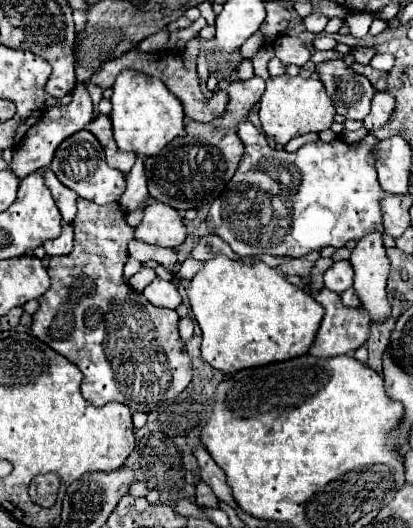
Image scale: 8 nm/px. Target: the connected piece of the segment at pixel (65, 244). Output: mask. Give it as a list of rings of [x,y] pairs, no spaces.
[[[64,225],[60,237],[46,241],[42,247],[44,247],[44,251],[46,251],[50,257],[54,257],[54,255],[66,255],[66,253],[72,251],[72,239],[74,239],[72,225]]]

